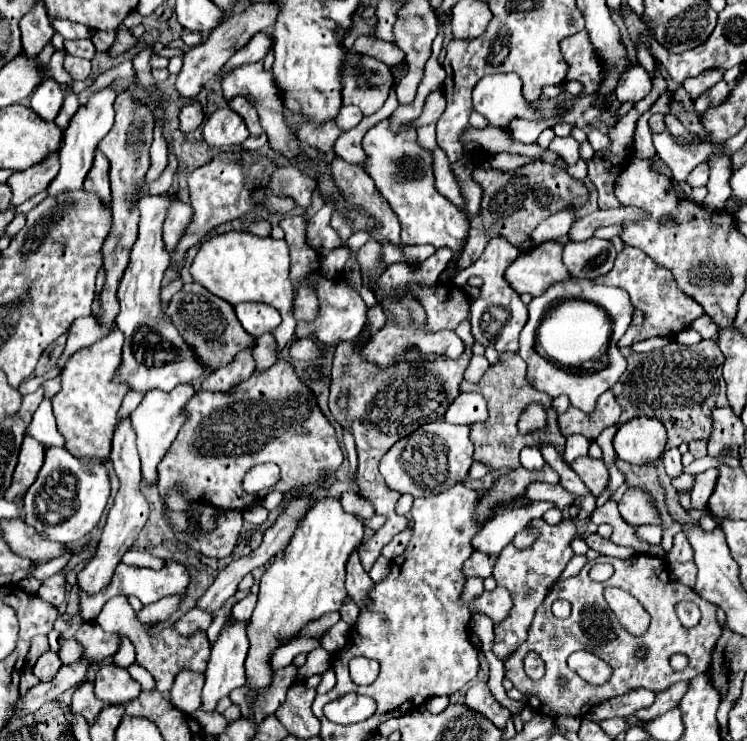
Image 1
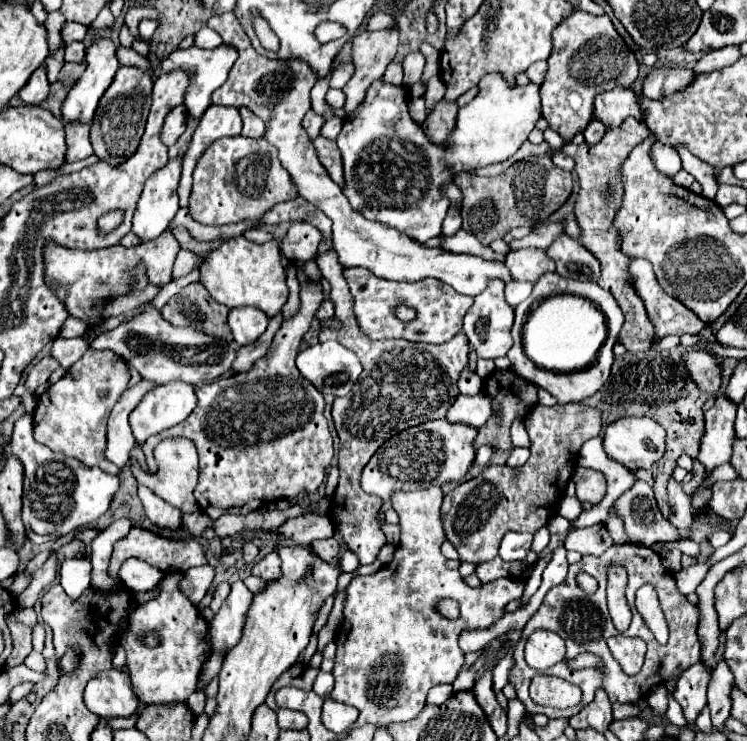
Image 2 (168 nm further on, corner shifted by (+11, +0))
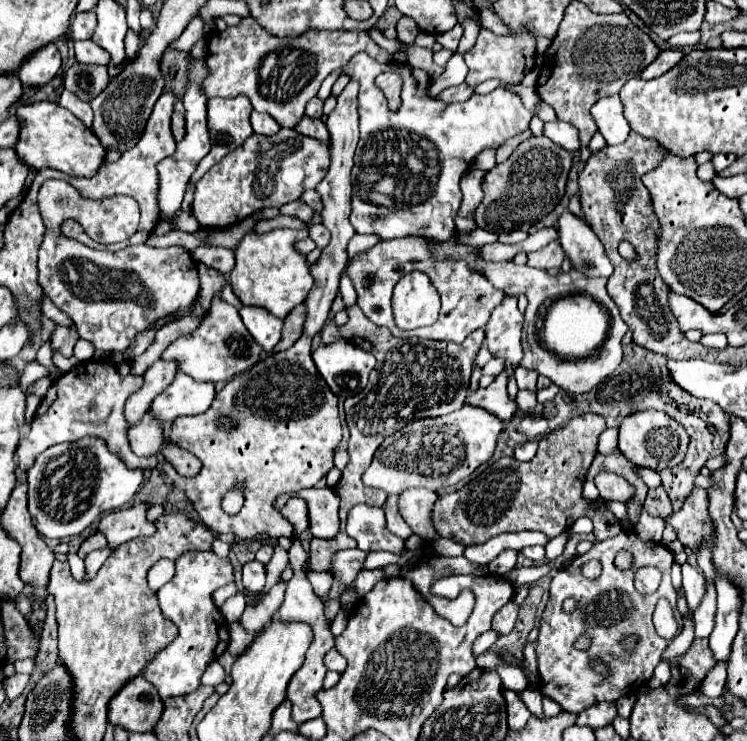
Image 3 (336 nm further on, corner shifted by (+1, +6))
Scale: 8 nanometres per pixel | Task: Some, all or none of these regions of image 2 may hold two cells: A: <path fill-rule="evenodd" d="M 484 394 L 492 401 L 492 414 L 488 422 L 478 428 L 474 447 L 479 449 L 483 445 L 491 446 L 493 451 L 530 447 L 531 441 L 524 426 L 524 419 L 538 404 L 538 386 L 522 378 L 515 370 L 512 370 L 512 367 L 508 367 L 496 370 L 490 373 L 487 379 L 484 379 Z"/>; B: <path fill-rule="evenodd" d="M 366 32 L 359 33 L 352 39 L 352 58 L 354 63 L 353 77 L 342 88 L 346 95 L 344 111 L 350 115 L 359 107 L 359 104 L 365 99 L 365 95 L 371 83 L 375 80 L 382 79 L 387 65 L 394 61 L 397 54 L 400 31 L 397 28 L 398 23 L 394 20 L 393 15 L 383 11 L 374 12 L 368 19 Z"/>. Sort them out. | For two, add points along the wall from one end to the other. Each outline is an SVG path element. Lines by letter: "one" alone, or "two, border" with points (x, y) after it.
A: two, border (523, 419), (517, 418), (510, 426), (510, 440), (514, 446)
B: two, border (396, 28), (393, 26), (367, 31)

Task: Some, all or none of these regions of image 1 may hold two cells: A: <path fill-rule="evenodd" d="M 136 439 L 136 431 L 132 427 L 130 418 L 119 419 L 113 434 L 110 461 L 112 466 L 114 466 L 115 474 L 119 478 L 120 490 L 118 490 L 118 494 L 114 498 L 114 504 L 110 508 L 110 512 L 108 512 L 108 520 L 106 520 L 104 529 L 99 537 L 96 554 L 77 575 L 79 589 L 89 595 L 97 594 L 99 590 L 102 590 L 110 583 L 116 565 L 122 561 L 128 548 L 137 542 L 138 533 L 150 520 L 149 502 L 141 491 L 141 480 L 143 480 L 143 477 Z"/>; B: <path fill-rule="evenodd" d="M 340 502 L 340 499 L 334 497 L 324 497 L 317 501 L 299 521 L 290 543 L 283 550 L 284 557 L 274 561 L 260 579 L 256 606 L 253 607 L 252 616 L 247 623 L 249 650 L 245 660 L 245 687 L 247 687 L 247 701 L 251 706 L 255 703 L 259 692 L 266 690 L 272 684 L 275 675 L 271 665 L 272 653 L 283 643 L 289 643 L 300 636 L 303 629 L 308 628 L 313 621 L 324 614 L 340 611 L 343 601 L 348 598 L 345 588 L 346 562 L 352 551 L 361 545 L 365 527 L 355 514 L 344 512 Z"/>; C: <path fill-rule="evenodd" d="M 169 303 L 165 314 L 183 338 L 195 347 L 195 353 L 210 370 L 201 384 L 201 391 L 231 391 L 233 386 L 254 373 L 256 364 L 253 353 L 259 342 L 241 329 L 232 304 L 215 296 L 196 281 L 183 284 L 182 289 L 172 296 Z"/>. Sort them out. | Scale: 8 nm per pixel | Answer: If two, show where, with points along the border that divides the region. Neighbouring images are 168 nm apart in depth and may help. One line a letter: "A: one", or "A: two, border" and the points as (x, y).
A: one
B: one
C: two, border (255, 340), (238, 351), (225, 365), (210, 371)

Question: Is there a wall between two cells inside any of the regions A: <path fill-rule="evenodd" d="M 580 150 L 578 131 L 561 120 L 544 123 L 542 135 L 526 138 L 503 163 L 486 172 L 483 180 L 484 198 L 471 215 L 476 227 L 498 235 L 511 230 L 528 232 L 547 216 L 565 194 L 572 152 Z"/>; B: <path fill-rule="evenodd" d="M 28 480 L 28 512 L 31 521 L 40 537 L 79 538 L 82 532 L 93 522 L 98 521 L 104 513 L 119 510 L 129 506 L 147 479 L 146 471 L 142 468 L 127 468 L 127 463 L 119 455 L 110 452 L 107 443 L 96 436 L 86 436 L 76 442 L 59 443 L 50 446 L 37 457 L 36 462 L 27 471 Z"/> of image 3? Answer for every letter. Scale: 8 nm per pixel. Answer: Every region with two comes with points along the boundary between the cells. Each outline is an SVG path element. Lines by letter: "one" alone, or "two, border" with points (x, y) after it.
A: two, border (542, 135), (545, 135), (571, 153)
B: one

